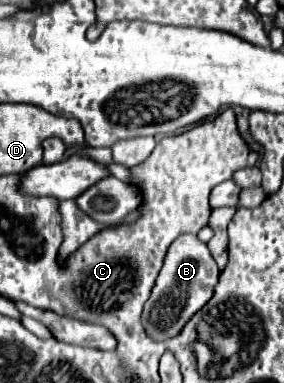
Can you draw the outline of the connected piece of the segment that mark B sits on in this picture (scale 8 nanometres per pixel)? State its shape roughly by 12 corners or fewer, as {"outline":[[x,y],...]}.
{"outline":[[177,237],[143,309],[147,335],[175,337],[211,299],[207,245]]}

